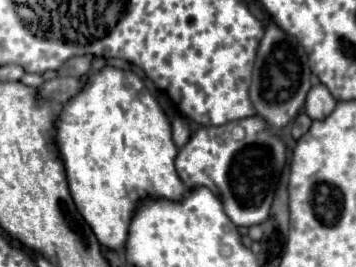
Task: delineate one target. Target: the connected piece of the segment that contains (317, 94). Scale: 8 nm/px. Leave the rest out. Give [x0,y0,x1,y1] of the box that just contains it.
[305,84,335,120]

